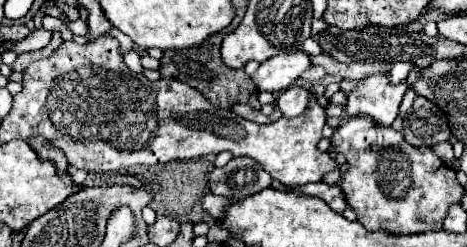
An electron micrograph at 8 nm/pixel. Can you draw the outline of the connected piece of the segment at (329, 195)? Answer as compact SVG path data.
M314 183L314 185L306 185L306 189L302 189L302 193L312 195L312 197L320 197L322 201L326 201L334 211L344 213L344 209L348 209L344 191L338 189L338 185L328 185L328 183Z

